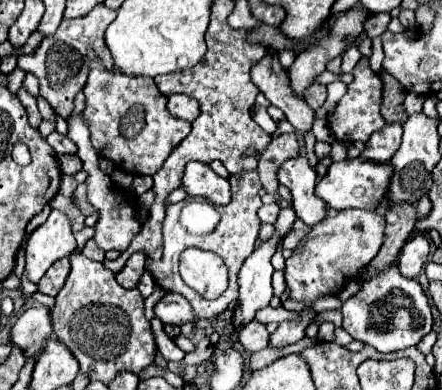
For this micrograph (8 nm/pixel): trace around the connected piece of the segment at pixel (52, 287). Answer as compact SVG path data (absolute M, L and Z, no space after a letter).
M59 259L55 265L51 265L45 273L45 277L41 279L41 283L37 285L41 293L49 295L49 297L55 297L59 293L59 289L65 285L65 279L69 275L69 259Z

